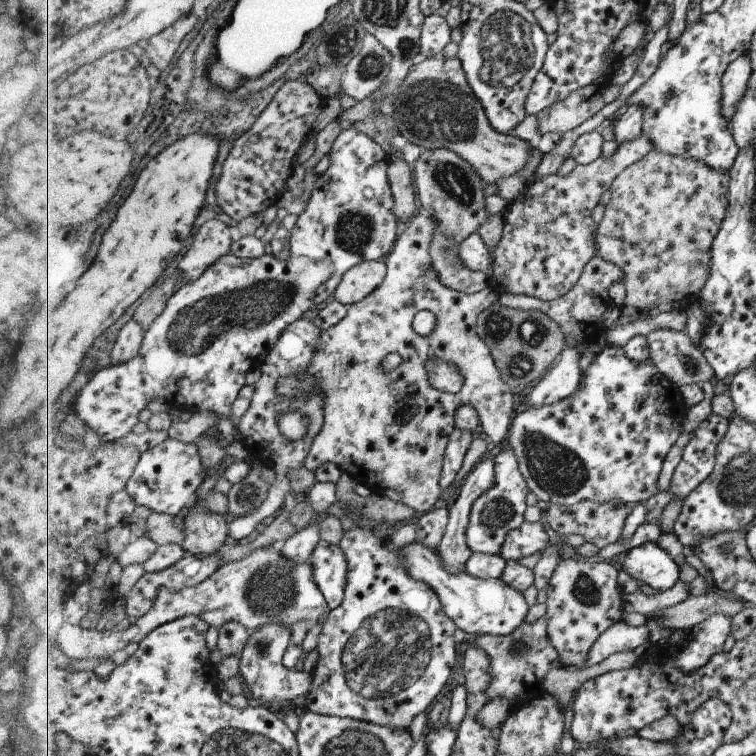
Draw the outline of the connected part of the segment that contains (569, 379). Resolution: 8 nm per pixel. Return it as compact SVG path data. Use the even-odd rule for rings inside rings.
M583 346L577 349L565 349L557 366L541 382L533 386L526 405L540 408L544 405L553 405L572 396L580 388L580 383L583 380L580 370L580 354L583 349Z

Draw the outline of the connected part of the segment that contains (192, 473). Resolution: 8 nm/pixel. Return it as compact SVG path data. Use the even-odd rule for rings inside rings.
M166 439L142 454L126 492L137 505L145 506L154 513L166 513L175 517L181 512L181 508L193 504L195 494L207 477L207 472L204 470L198 444Z

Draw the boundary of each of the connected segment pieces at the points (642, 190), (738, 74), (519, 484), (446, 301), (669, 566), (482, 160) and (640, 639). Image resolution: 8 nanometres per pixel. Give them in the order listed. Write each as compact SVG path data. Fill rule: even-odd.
M653 150L629 166L612 183L611 198L596 231L598 254L617 264L625 274L627 297L618 324L643 320L668 311L685 311L700 300L712 274L712 249L730 206L729 172L713 169L705 162Z
M748 55L735 60L725 72L723 86L723 114L729 124L737 115L738 103L748 94L753 75L753 62Z
M507 444L494 460L496 464L495 484L475 502L466 531L467 543L473 553L501 555L509 534L526 522L524 515L528 510L527 496L529 496L530 489L521 473L516 452L511 444Z
M425 211L420 212L411 218L406 225L402 226L402 231L398 237L394 250L385 259L385 262L388 264L388 276L385 278L383 284L379 286L377 291L369 294L369 297L366 297L362 302L355 305L349 305L347 316L345 316L345 318L343 318L343 320L341 320L336 326L322 330L322 344L307 375L285 377L278 384L278 391L284 395L283 397L291 399L295 403L303 397L308 397L309 393L314 393L315 391L321 391L325 396L326 420L324 423L324 429L321 430L320 435L313 442L312 450L309 452L307 461L305 462L305 467L309 471L316 474L317 470L321 469L321 466L327 465L328 463L335 464L343 474L346 473L350 477L352 484L360 483L366 486L370 490L370 493L376 493L377 495L388 497L394 502L405 504L406 506L413 508L416 512L421 512L423 515L433 511L441 504L441 492L443 492L443 488L441 487L440 481L443 474L444 459L447 454L448 443L450 442L450 435L453 434L457 428L456 417L458 410L463 409L464 407L475 408L480 415L482 427L485 429L486 434L491 440L495 440L495 442L492 442L494 445L503 442L503 440L507 438L507 434L510 434L511 428L509 427L509 424L511 424L511 420L514 420L513 416L515 416L515 408L513 408L513 404L515 404L515 396L513 396L513 394L515 392L511 392L511 386L507 382L504 382L500 368L496 366L496 362L493 359L492 351L489 349L488 344L485 343L477 333L478 317L487 308L493 306L494 303L497 303L500 296L497 296L495 290L489 287L486 290L473 295L459 293L445 287L444 284L438 280L439 276L436 274L436 270L432 266L432 256L430 254L430 247L432 246L433 240L435 240L436 228L437 220ZM422 311L430 311L437 316L437 328L435 328L435 332L433 332L431 336L420 336L414 330L413 318L417 317L417 314ZM391 353L399 355L402 362L396 369L387 371L383 368L383 359L387 354ZM431 358L442 359L443 361L454 363L460 369L460 372L464 377L464 386L459 393L441 393L430 386L426 372L426 363Z
M646 542L631 549L623 562L624 570L659 591L673 589L679 582L680 567L657 542Z
M441 55L427 57L423 62L415 65L401 85L394 118L396 128L404 142L423 146L425 149L447 148L467 160L480 178L491 184L499 184L501 180L517 175L517 172L527 164L529 150L534 147L514 135L502 134L492 126L485 113L484 104L469 85L468 75L458 57L453 59Z
M626 621L616 623L607 630L590 648L588 658L582 669L596 666L616 653L637 650L639 646L651 642L651 630L647 624L639 627L630 626Z

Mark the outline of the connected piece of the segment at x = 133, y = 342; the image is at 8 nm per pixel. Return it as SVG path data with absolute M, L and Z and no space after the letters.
M135 321L127 322L117 336L111 352L110 366L123 365L134 360L141 351L145 330Z

